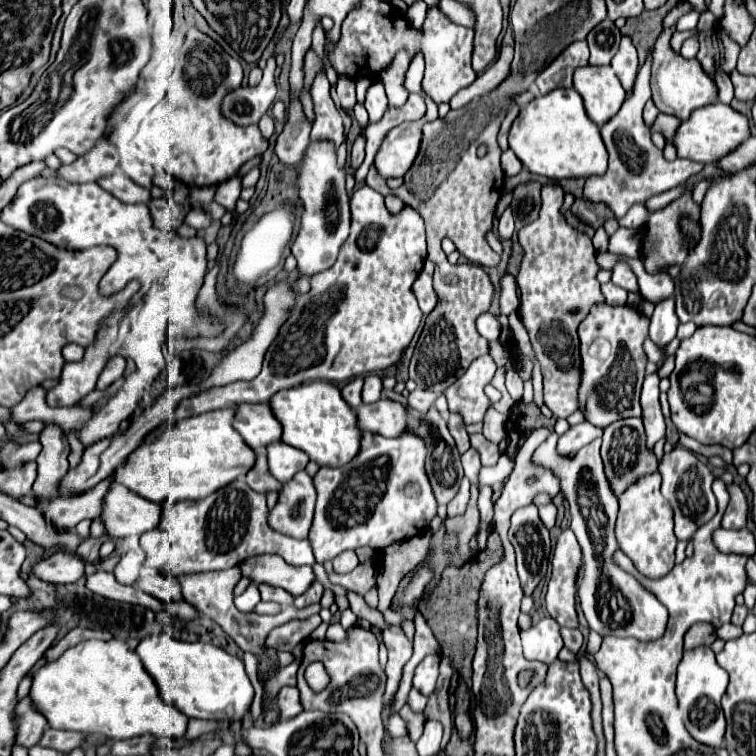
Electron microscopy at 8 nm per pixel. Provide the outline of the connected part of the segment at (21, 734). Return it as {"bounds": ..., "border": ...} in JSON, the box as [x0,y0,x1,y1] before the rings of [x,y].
{"bounds":[15,695,47,747],"border":[[[29,695],[19,701],[15,717],[17,717],[17,745],[25,747],[37,745],[47,727],[47,719],[37,711],[37,707],[33,707]]]}

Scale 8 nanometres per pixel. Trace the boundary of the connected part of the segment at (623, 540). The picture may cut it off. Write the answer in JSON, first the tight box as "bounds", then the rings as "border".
{"bounds":[615,473,675,579],"border":[[[651,473],[633,483],[619,497],[619,515],[615,523],[615,539],[619,549],[635,563],[637,571],[649,579],[667,575],[675,565],[675,535],[673,535],[673,509],[661,495],[661,475]]]}

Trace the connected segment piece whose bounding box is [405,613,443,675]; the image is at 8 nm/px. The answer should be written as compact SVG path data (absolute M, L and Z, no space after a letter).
M421 613L415 615L415 639L413 639L413 643L415 643L415 655L411 657L411 661L405 667L405 673L409 673L409 675L411 675L411 667L419 663L417 657L423 659L427 655L443 655L441 643L437 643L437 637L429 629L429 625L425 623Z

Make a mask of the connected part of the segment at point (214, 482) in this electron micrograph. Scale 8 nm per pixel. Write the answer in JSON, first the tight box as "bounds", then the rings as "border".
{"bounds":[115,409,255,503],"border":[[[219,409],[169,425],[159,439],[141,443],[127,457],[115,471],[115,481],[155,503],[205,499],[213,491],[233,483],[233,479],[247,475],[255,463],[255,451],[233,427],[235,413],[235,409]]]}

